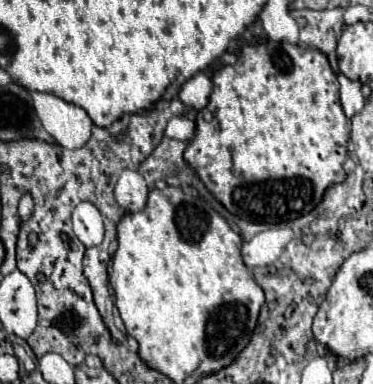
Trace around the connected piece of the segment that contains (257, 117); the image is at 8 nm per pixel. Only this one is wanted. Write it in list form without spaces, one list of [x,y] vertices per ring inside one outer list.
[[[282,42],[282,44],[258,44],[258,46],[244,46],[236,64],[232,66],[224,66],[222,70],[218,70],[212,76],[213,88],[210,94],[209,103],[206,110],[202,110],[196,116],[196,134],[190,140],[186,152],[184,152],[184,160],[186,164],[196,172],[196,176],[204,182],[204,186],[208,188],[208,192],[222,202],[222,206],[242,218],[242,220],[250,220],[250,222],[262,222],[262,224],[280,224],[280,222],[288,222],[294,218],[300,218],[308,212],[312,212],[320,202],[322,196],[326,192],[326,188],[330,188],[332,184],[340,184],[346,180],[346,170],[344,170],[344,162],[348,158],[348,134],[350,134],[350,120],[346,118],[342,106],[340,106],[340,98],[338,98],[338,80],[336,74],[332,72],[328,58],[318,52],[318,50],[302,50],[300,46]]]

